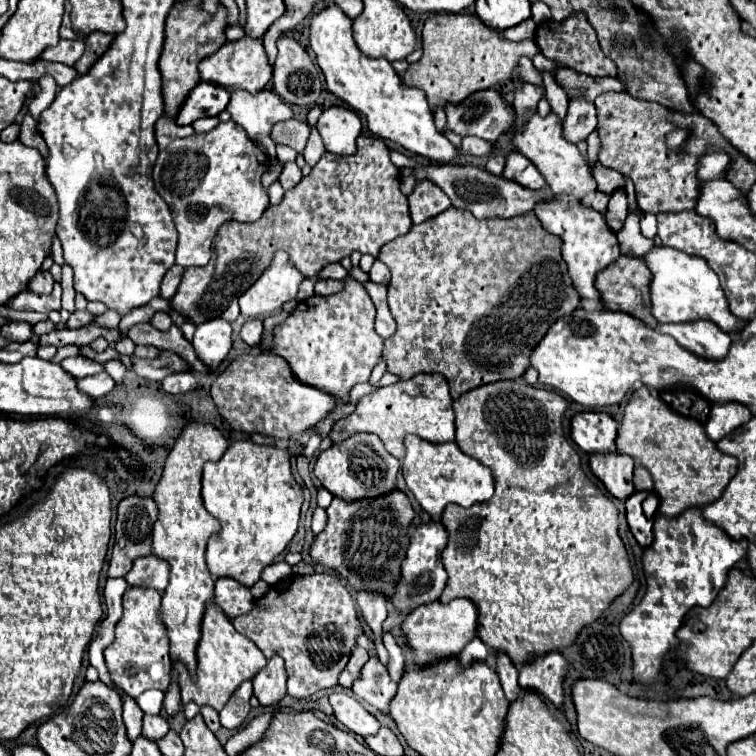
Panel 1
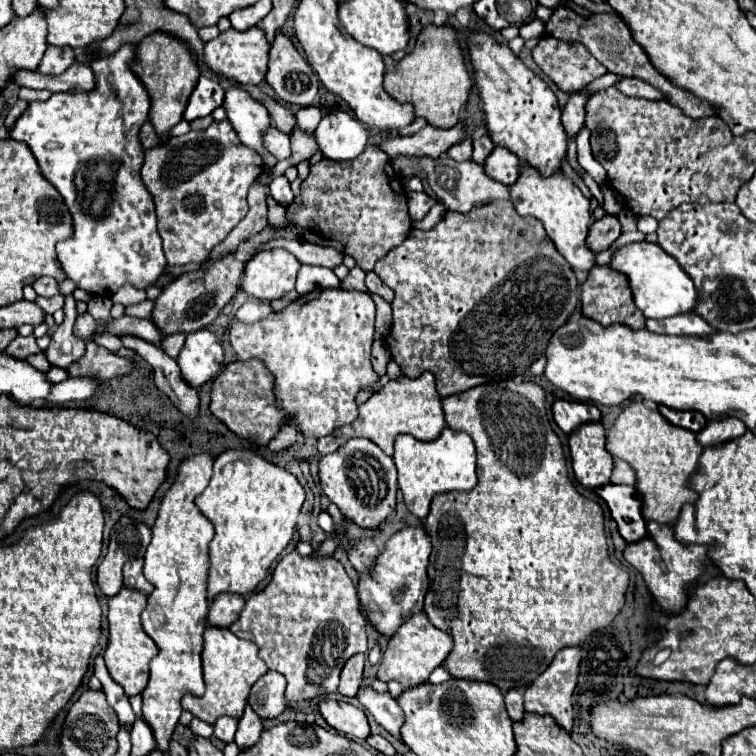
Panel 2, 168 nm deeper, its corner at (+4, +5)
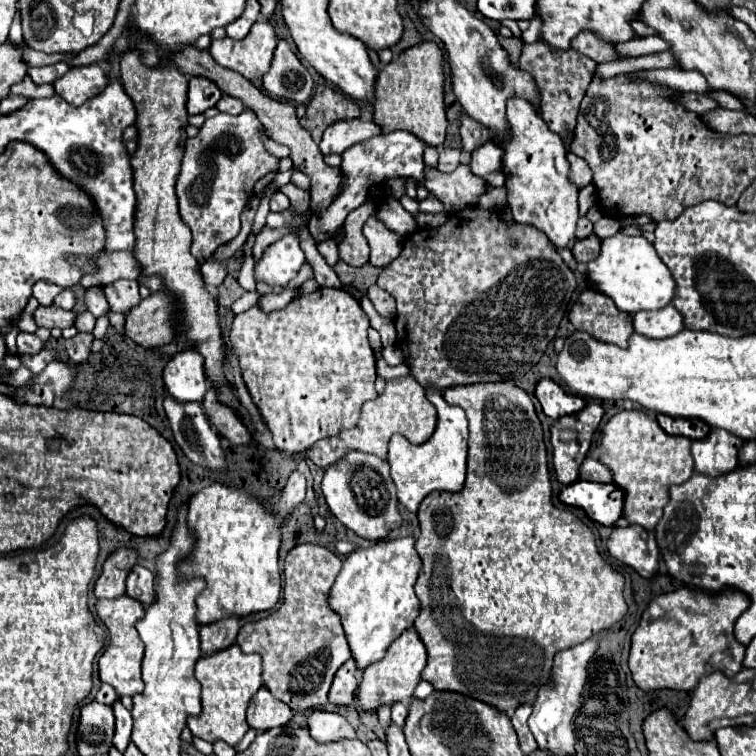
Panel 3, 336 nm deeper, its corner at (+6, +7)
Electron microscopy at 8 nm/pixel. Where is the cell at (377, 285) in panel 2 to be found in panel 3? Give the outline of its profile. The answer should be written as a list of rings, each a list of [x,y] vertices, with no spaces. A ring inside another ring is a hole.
[[[371,285],[369,291],[367,291],[367,295],[369,295],[369,299],[373,301],[375,309],[377,309],[383,317],[393,319],[393,313],[397,313],[397,311],[395,311],[395,299],[393,299],[393,295],[389,295],[385,289],[381,289],[381,287],[377,287],[377,285]]]

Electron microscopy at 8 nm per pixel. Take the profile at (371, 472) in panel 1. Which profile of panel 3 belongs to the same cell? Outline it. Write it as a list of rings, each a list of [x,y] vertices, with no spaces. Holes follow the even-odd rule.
[[[355,449],[349,451],[337,463],[325,469],[321,489],[331,513],[347,529],[365,539],[383,539],[403,521],[397,511],[397,493],[389,475],[389,463],[377,455],[361,453]]]

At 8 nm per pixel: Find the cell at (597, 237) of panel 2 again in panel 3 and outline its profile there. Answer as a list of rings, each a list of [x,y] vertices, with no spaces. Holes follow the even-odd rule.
[[[591,233],[585,239],[579,239],[577,245],[573,245],[573,255],[575,255],[577,263],[593,261],[593,257],[597,257],[599,251],[601,251],[601,239],[595,233]]]

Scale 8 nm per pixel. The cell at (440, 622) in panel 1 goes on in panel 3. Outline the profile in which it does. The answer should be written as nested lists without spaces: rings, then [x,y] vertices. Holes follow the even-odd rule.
[[[407,629],[403,631],[387,649],[385,657],[373,665],[369,665],[363,671],[357,695],[361,699],[361,707],[365,711],[377,711],[379,703],[387,703],[391,705],[393,701],[407,701],[411,699],[417,683],[421,681],[419,675],[423,671],[423,667],[427,665],[427,647],[421,641],[419,633],[415,629]]]

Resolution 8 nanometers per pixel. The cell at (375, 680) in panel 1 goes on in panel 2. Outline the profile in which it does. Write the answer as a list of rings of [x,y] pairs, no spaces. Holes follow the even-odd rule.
[[[361,689],[357,699],[367,707],[367,711],[375,717],[375,721],[397,741],[401,741],[401,725],[403,725],[403,709],[389,693],[375,693],[373,689]]]

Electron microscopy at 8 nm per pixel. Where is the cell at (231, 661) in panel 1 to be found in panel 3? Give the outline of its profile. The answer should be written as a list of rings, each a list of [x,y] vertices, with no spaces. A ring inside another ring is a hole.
[[[237,643],[227,649],[205,655],[195,665],[195,677],[201,683],[201,703],[203,711],[199,715],[187,717],[187,725],[193,735],[205,741],[223,739],[229,745],[235,745],[243,739],[249,725],[245,721],[245,711],[251,697],[263,685],[261,679],[261,655],[259,653],[243,653]]]

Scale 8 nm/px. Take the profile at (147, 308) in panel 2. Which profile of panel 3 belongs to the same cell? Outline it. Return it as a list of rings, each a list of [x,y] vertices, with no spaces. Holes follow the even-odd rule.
[[[115,281],[107,287],[103,287],[105,297],[109,301],[109,307],[113,313],[129,313],[131,307],[139,305],[141,297],[139,297],[139,285],[137,281]]]

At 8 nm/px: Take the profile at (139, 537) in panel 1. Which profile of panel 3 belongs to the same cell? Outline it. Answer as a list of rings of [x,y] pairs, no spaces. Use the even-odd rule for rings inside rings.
[[[133,547],[115,549],[103,563],[103,571],[95,583],[97,599],[113,599],[125,595],[125,579],[129,569],[137,563],[137,551]]]

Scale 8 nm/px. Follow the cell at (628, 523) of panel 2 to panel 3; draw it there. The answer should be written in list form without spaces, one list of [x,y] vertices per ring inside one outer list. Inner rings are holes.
[[[575,481],[559,493],[559,499],[567,505],[581,507],[587,515],[607,527],[615,527],[623,517],[623,501],[611,497],[619,487],[615,483],[591,483],[591,481]]]

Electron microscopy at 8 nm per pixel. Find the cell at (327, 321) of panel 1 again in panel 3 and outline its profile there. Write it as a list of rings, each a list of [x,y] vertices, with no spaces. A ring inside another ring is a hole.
[[[317,289],[311,295],[295,297],[285,309],[261,313],[251,307],[235,315],[229,341],[239,359],[243,381],[259,407],[277,449],[303,453],[315,441],[333,437],[343,429],[353,429],[361,415],[361,405],[377,397],[375,391],[375,357],[367,341],[369,319],[355,295],[345,289]]]

